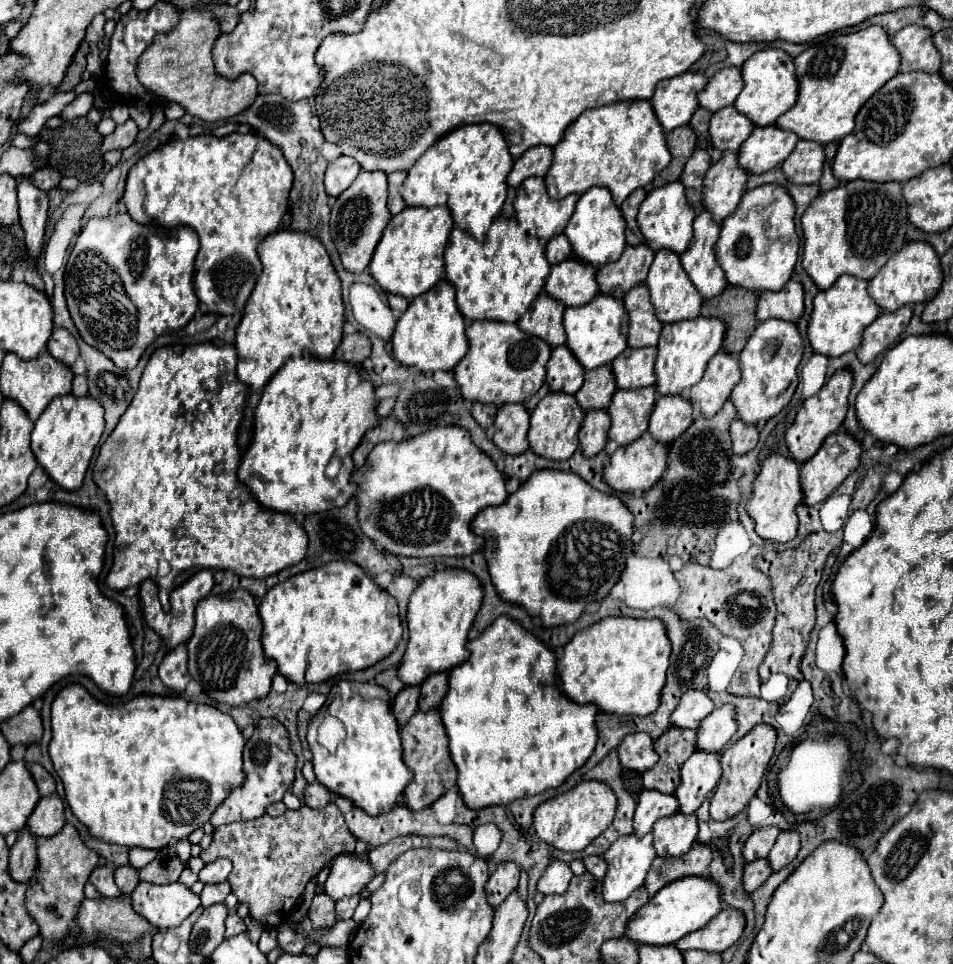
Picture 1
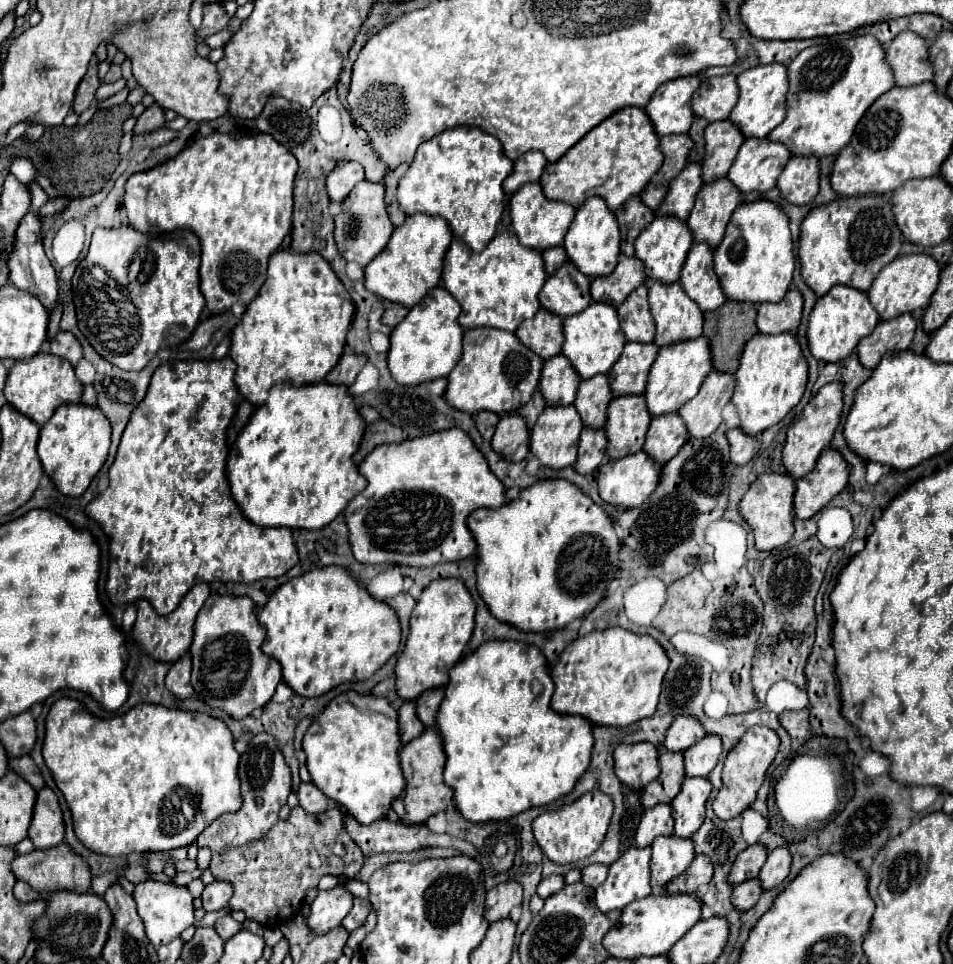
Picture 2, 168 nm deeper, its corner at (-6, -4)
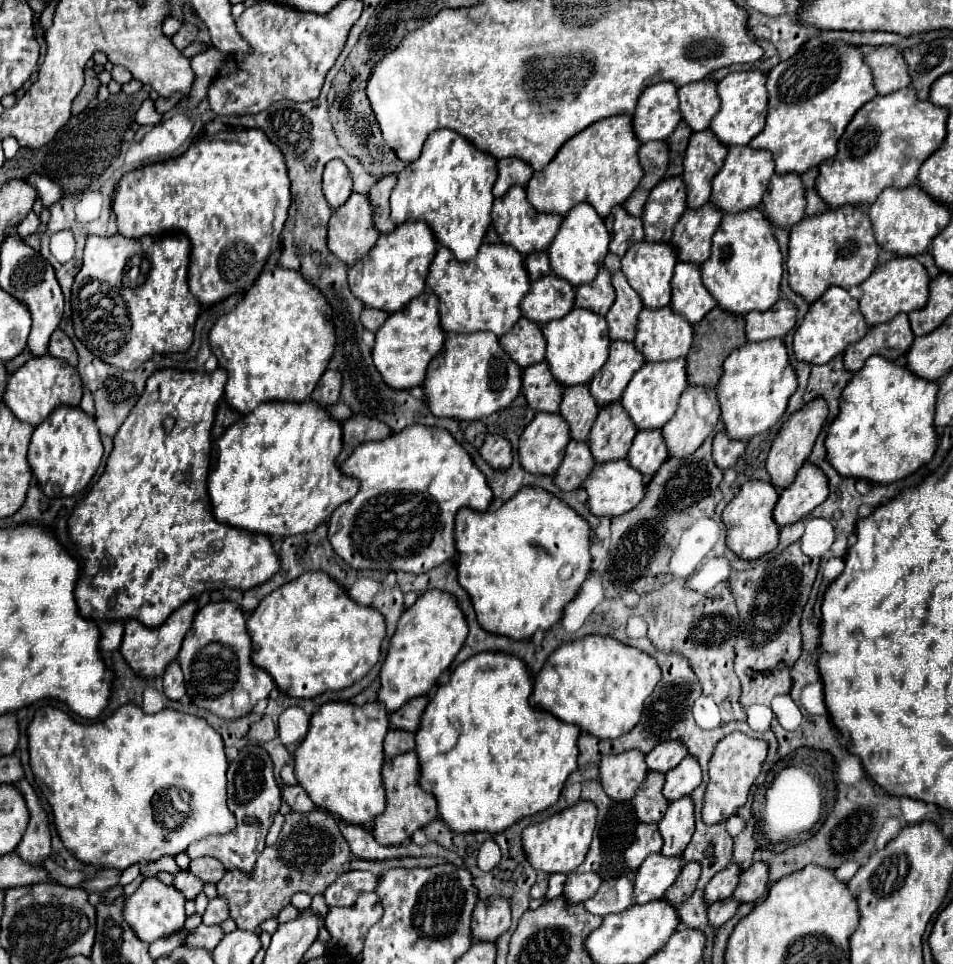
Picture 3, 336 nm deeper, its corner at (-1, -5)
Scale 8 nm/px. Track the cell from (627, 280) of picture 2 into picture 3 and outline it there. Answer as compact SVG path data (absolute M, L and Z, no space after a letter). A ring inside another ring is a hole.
M601 267L595 281L587 285L579 285L575 293L575 307L583 307L599 315L607 315L607 311L615 303L615 287L611 285L611 277L613 277L611 271L607 267Z

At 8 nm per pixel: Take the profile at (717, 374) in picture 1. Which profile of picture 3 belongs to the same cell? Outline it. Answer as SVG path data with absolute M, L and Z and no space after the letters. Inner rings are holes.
M689 385L683 393L683 397L679 399L679 409L675 413L675 417L671 421L667 421L667 425L661 429L669 455L671 457L687 457L691 453L695 453L701 443L707 439L707 435L715 429L717 421L721 417L721 409L719 409L719 401L717 401L717 391L713 387L695 387Z

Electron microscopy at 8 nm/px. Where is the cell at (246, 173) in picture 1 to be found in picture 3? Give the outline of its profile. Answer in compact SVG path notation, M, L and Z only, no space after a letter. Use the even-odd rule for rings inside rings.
M227 129L197 139L181 157L123 175L113 199L123 237L139 239L168 231L189 237L193 249L189 289L203 305L219 303L255 283L267 257L279 245L289 205L283 153L261 129Z

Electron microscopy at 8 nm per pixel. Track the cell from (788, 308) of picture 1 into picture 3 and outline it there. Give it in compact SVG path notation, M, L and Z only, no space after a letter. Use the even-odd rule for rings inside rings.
M779 299L767 311L751 311L747 319L747 341L765 341L775 337L785 337L797 319L797 307L789 299Z

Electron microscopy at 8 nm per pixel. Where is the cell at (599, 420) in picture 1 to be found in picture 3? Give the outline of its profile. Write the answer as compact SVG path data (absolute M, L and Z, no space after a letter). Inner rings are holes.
M571 441L567 445L565 459L555 473L555 485L563 491L579 489L583 481L589 477L593 465L595 465L595 459L591 455L589 445L585 441Z

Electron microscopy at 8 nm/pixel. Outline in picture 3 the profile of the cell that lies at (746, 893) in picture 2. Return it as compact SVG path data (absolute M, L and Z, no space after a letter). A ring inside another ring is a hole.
M729 897L729 899L723 899L723 901L715 901L709 907L709 923L713 927L721 927L725 921L729 921L735 915L739 905L741 905L741 901L735 901L735 897Z

